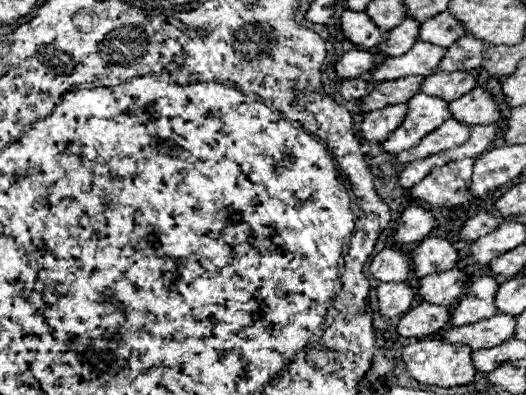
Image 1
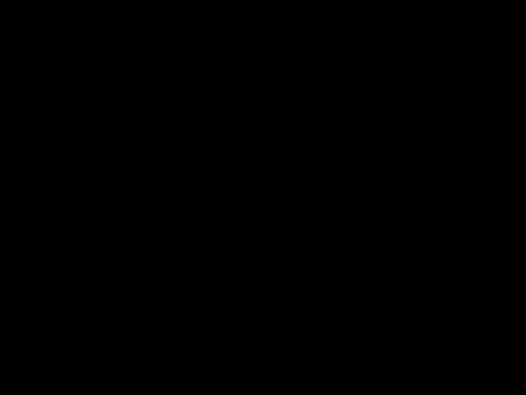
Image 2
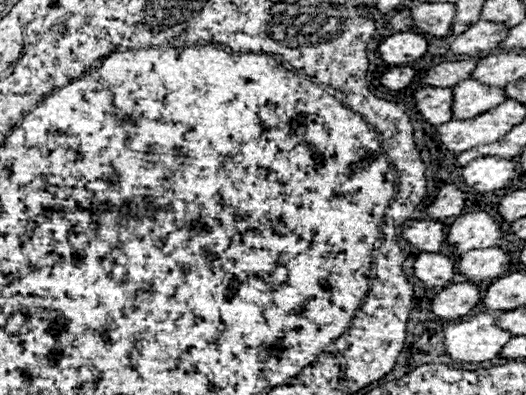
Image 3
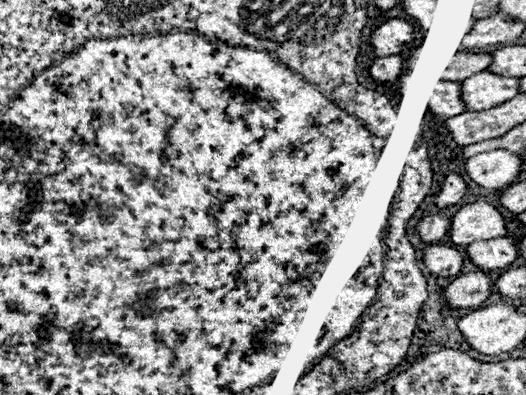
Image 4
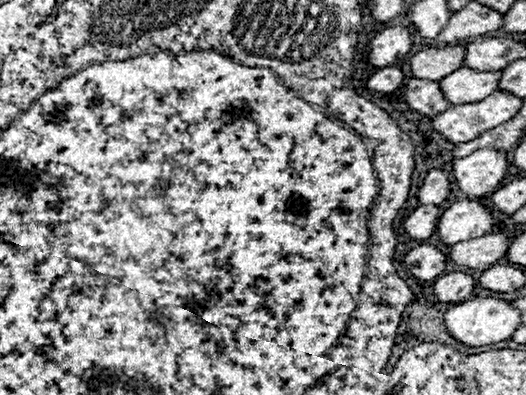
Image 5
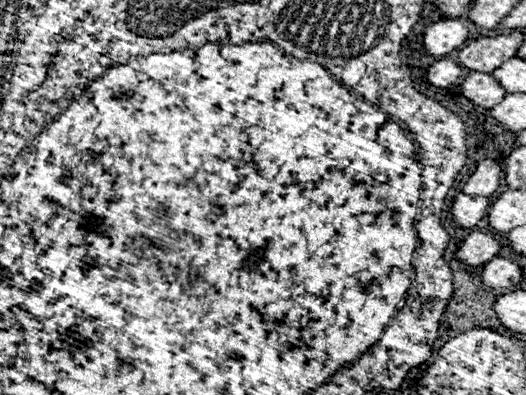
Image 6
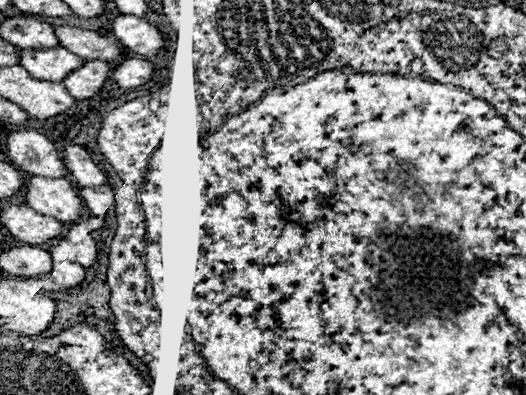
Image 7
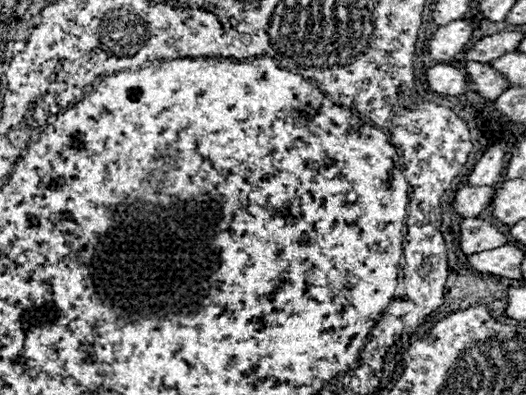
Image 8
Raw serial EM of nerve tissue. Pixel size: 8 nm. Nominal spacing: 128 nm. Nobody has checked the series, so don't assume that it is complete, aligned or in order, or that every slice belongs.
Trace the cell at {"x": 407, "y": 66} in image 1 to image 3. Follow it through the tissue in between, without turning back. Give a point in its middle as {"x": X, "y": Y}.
{"x": 481, "y": 36}

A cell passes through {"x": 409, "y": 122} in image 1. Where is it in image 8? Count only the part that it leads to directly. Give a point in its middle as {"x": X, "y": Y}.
{"x": 522, "y": 69}

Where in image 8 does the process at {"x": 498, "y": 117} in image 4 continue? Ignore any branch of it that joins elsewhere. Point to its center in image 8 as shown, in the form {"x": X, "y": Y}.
{"x": 521, "y": 104}

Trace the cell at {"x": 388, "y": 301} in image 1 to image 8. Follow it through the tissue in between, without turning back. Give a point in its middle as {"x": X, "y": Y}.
{"x": 477, "y": 235}

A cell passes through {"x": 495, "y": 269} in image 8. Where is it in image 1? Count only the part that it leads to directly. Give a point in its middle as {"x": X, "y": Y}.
{"x": 426, "y": 319}

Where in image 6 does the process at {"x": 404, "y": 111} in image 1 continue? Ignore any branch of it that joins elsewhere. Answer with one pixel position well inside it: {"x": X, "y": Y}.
{"x": 481, "y": 88}

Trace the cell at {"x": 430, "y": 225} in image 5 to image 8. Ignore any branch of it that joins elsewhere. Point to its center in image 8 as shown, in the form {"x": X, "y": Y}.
{"x": 470, "y": 202}

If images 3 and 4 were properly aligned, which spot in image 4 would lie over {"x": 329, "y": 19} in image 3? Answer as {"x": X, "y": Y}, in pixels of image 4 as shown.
{"x": 310, "y": 14}

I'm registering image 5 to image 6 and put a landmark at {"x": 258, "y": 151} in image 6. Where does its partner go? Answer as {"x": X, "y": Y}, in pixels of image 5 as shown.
{"x": 217, "y": 158}

